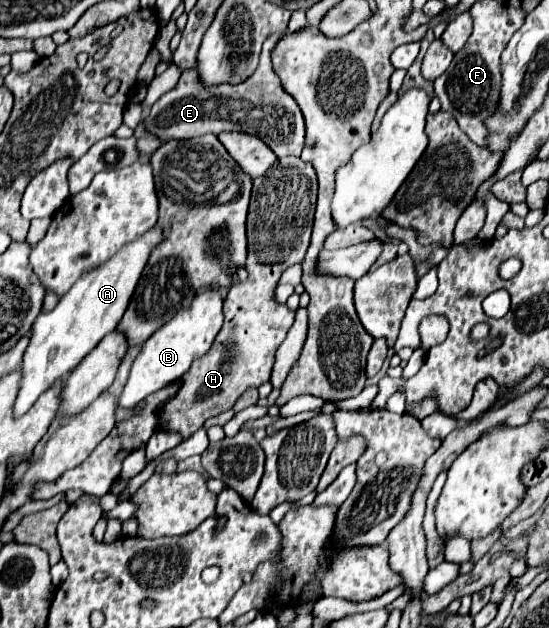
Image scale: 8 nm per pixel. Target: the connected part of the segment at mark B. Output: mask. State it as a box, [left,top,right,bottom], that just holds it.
[119,289,223,409]

